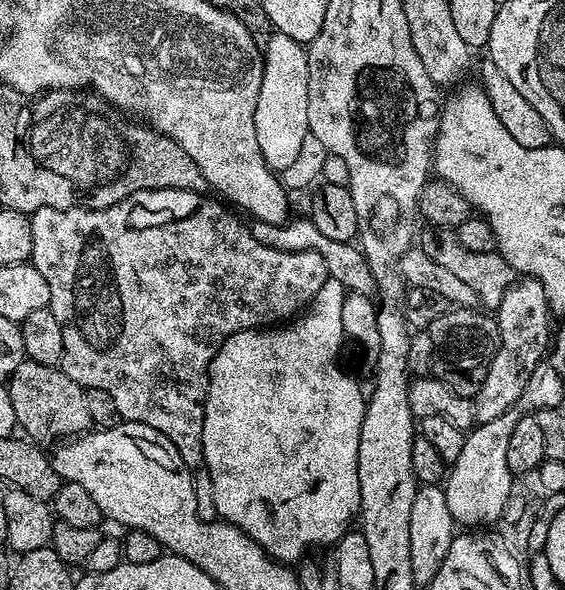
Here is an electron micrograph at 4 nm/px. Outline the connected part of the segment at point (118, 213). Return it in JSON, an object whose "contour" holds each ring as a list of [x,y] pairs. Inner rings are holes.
{"contour":[[[140,189],[105,209],[43,207],[33,212],[29,219],[33,248],[31,263],[39,271],[39,275],[47,279],[47,287],[51,287],[49,308],[53,310],[55,319],[59,319],[59,327],[63,327],[63,355],[59,368],[85,389],[107,391],[107,395],[115,399],[118,418],[155,427],[155,431],[167,435],[167,439],[175,443],[185,466],[194,471],[200,470],[205,463],[201,442],[205,393],[209,390],[209,365],[212,364],[213,356],[217,354],[221,344],[240,329],[273,327],[296,318],[313,300],[319,287],[323,287],[325,280],[330,277],[327,263],[323,263],[323,255],[319,255],[314,249],[283,251],[259,243],[252,228],[248,224],[244,225],[228,204],[212,196],[204,197],[205,195],[204,192],[195,189]]]}

